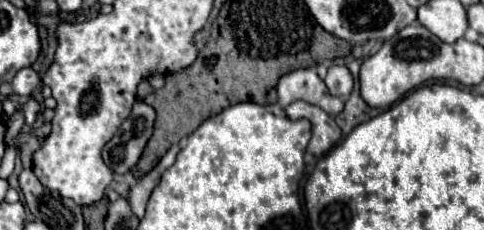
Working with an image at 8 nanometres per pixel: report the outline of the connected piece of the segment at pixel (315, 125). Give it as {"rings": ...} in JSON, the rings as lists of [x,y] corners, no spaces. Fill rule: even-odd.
{"rings":[[[296,101],[294,105],[286,107],[286,115],[290,119],[308,119],[312,123],[312,139],[306,151],[316,157],[324,155],[340,139],[340,127],[336,125],[336,121],[316,105],[310,105],[306,101]]]}

